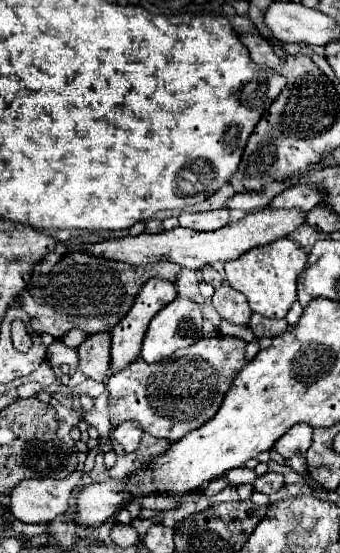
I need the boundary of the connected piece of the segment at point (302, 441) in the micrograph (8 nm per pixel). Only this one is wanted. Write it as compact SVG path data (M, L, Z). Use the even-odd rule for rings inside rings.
M302 423L302 425L294 425L292 429L288 429L286 435L278 439L274 449L284 459L290 459L294 455L304 455L306 449L310 447L310 443L312 443L312 427Z

